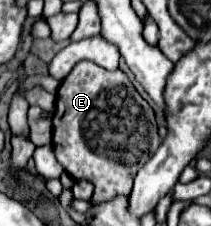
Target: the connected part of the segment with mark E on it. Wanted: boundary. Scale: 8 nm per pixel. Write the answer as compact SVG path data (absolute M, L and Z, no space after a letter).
M88 60L78 62L62 80L52 126L56 128L56 140L52 140L56 160L72 178L86 178L94 184L92 202L130 194L136 172L154 156L162 142L154 110L136 92L128 76L122 70L108 72Z

